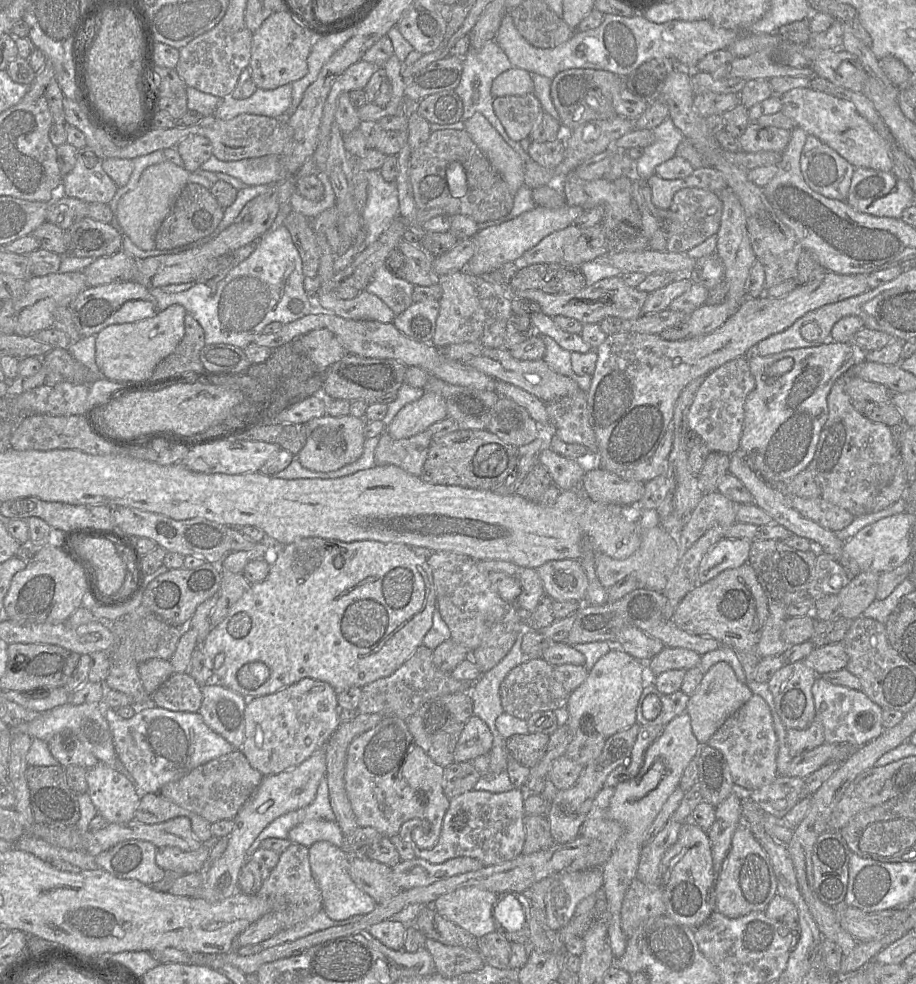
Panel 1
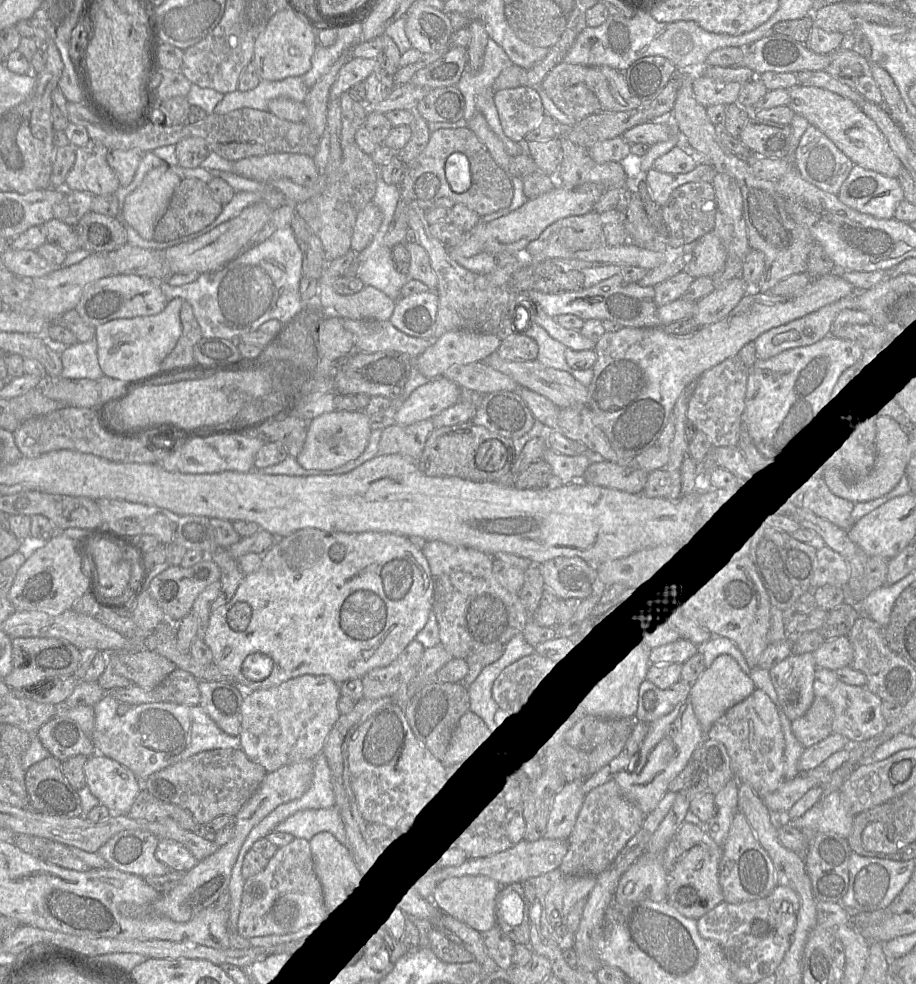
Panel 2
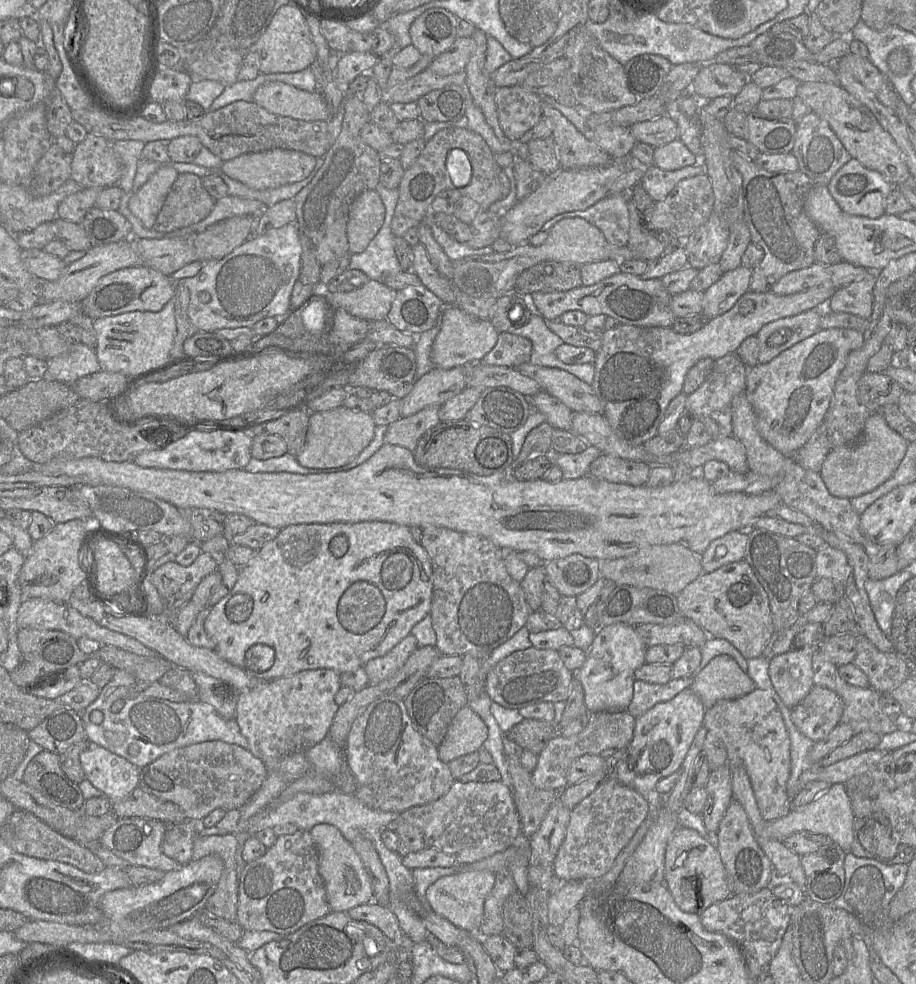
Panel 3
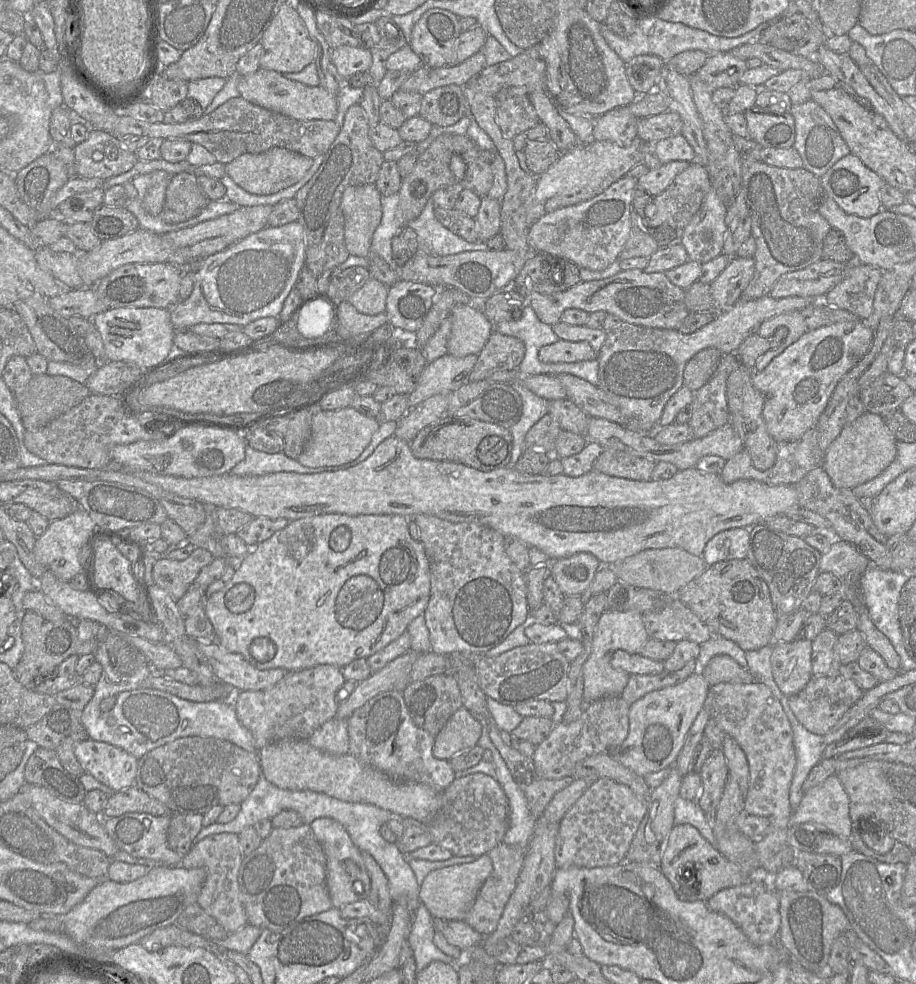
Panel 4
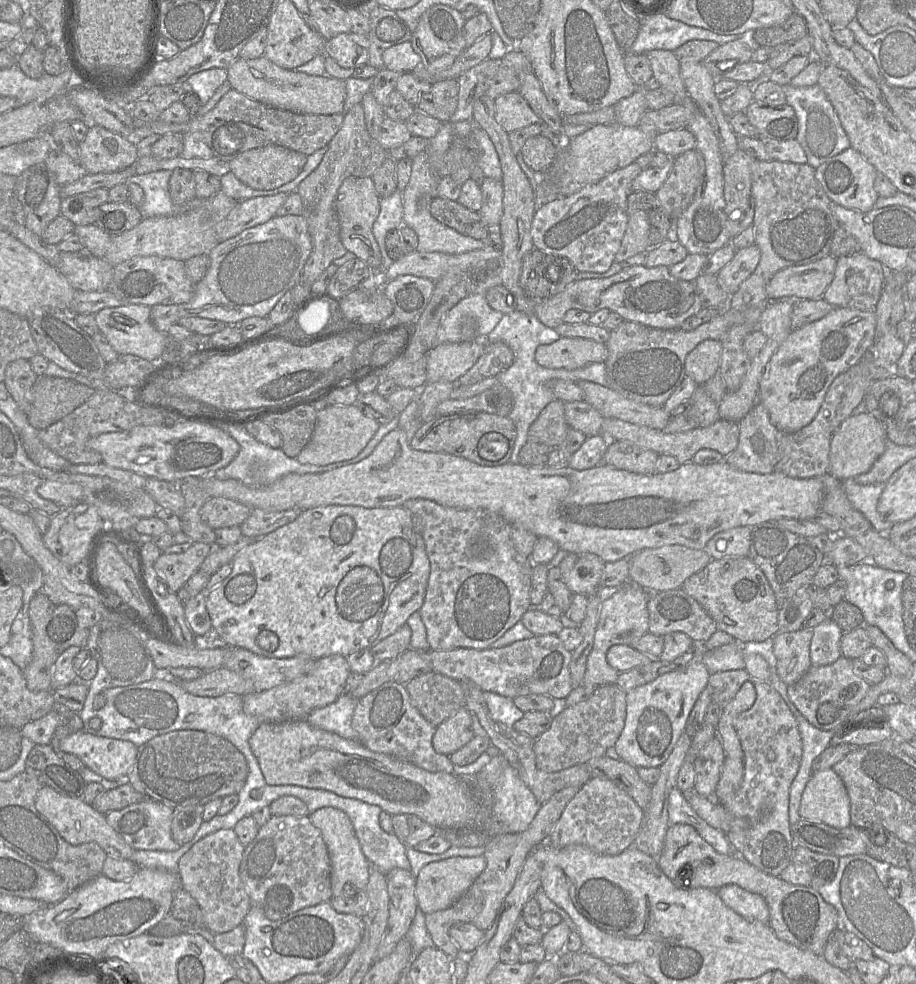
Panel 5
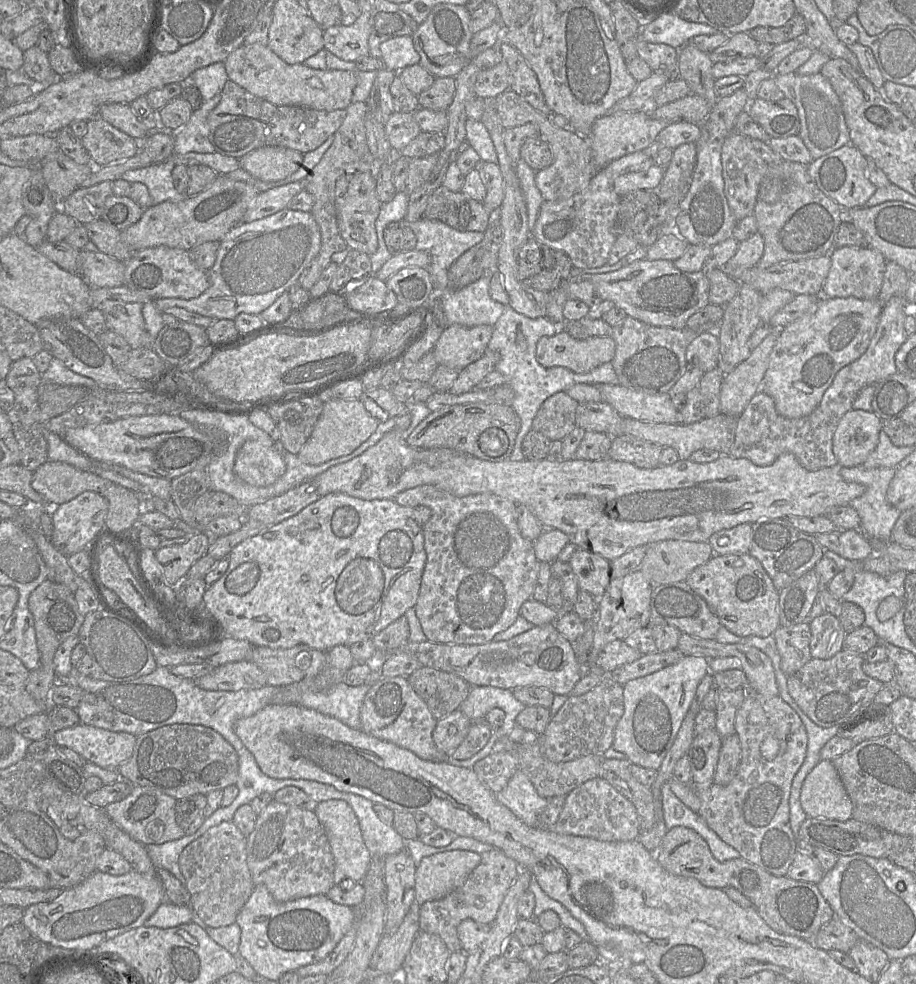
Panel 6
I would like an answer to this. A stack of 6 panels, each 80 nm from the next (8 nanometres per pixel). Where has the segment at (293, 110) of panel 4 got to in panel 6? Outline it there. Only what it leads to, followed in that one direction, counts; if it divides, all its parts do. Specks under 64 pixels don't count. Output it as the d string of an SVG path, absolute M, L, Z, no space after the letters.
M250 44L250 45L242 45L233 52L229 54L229 56L224 61L226 73L228 76L228 80L231 80L250 92L251 94L263 98L275 105L288 105L288 106L301 106L310 109L316 110L326 110L326 111L333 111L338 109L346 109L352 103L352 95L354 88L357 84L357 75L356 72L364 72L364 71L348 71L348 70L333 70L333 69L313 69L310 68L303 63L301 64L287 64L282 59L280 59L267 45L263 44Z

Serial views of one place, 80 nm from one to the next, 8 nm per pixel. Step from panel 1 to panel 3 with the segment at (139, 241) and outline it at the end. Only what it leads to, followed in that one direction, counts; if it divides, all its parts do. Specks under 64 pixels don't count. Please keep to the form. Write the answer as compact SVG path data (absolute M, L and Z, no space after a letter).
M161 166L133 195L129 209L148 229L152 229L166 196L179 173L171 166Z

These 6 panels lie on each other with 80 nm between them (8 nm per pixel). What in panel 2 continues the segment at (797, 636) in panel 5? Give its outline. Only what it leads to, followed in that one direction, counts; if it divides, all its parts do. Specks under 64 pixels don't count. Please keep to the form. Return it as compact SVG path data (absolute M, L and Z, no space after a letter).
M812 653L790 654L769 670L769 677L786 717L792 722L802 717L815 698L815 660Z

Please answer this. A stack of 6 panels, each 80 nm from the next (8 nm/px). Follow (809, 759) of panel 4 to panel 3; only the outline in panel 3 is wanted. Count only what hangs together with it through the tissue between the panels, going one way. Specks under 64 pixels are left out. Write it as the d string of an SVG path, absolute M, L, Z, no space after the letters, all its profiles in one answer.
M779 699L779 701L781 704L778 704L778 708L782 714L783 721L790 738L791 767L789 779L787 781L787 795L792 806L792 799L800 791L800 775L814 765L809 760L809 751L814 742L800 733L791 720L790 709L784 705L781 699Z

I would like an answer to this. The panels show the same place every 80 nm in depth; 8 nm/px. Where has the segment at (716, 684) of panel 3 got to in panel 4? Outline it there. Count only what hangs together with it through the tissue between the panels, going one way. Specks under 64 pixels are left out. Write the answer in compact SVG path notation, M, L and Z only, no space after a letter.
M728 655L713 657L701 670L701 674L709 686L719 683L751 684L754 676L744 670L733 658Z

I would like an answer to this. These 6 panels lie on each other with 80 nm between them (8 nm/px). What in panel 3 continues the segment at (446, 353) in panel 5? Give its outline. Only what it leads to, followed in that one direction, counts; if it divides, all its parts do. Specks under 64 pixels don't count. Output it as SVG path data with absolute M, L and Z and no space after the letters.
M433 367L416 380L411 392L402 398L401 417L411 416L429 406L441 406L466 387L465 367Z

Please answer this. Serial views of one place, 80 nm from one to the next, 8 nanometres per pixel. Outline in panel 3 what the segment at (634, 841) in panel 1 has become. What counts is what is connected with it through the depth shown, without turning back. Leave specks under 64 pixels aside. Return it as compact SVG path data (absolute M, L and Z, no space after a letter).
M686 688L671 700L654 705L636 718L633 737L627 746L628 759L614 765L613 777L645 797L654 796L656 783L681 768L696 733L703 725L705 710L700 698L691 688Z

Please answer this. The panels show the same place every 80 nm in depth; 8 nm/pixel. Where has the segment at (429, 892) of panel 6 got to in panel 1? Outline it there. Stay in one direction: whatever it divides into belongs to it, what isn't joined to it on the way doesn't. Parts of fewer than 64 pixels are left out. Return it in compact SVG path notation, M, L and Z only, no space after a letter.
M478 887L459 888L440 896L432 905L439 915L477 939L496 931L493 906L498 895Z

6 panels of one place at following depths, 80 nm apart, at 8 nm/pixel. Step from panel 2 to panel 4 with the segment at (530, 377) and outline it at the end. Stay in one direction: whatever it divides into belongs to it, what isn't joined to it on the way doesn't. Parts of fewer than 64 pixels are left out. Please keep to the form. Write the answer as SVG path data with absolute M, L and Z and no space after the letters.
M559 374L556 377L566 390L567 399L589 417L605 418L624 427L627 425L627 419L599 387L571 374Z

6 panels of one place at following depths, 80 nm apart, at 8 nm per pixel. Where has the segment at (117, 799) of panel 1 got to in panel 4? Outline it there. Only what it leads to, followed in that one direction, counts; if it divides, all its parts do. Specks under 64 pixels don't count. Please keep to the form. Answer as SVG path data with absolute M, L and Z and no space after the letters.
M89 738L75 745L74 754L85 773L113 792L134 785L137 759L125 750Z

